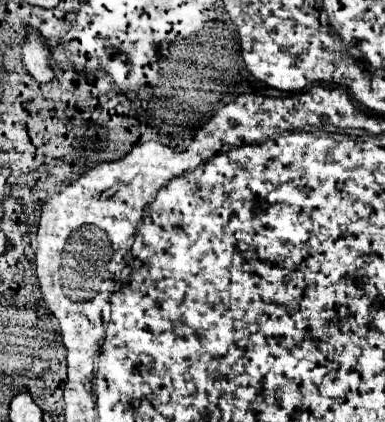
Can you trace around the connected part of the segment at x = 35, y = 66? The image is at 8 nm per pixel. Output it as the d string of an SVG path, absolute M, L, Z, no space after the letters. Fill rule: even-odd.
M27 26L27 38L21 48L23 48L23 52L21 52L23 66L31 74L31 78L35 78L41 84L51 82L55 76L49 66L51 50L47 50L43 36L37 30L33 30L31 26Z

